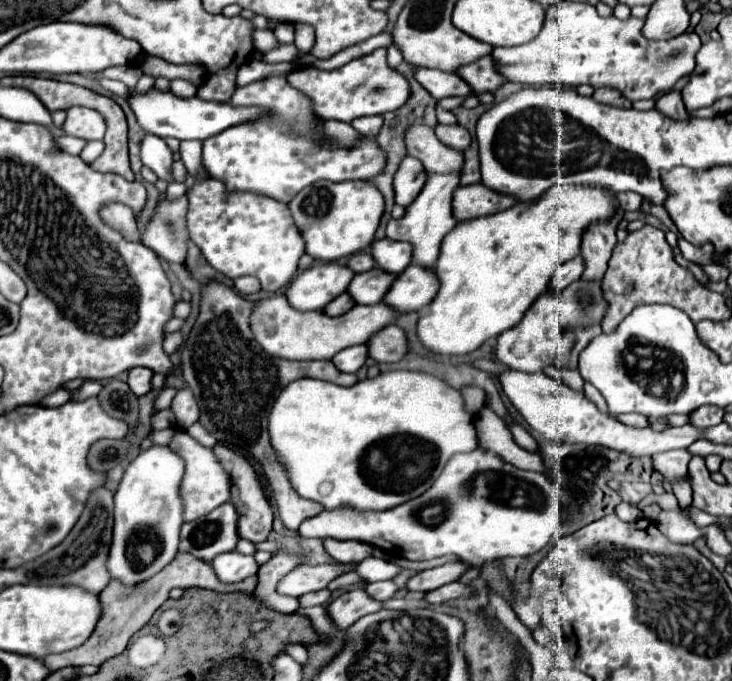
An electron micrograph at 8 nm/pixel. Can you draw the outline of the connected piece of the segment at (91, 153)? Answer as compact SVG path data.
M102 141L86 143L86 147L82 149L80 157L82 157L82 161L84 161L84 163L92 163L92 161L102 153L102 149L104 149L104 143L102 143Z

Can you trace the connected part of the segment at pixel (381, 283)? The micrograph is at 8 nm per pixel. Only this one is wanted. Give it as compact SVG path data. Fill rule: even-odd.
M370 269L368 273L354 275L354 279L348 285L348 295L358 305L376 305L382 301L384 293L388 291L388 285L392 285L394 277L388 277L388 273L380 269Z

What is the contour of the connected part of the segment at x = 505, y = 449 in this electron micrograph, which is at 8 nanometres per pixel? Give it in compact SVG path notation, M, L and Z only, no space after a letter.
M484 407L478 413L476 431L478 431L478 445L480 447L494 451L504 461L516 465L518 469L536 471L536 473L548 471L538 453L530 453L530 451L516 445L508 425L504 421L500 421L500 417L496 417L496 413L492 413L488 407Z

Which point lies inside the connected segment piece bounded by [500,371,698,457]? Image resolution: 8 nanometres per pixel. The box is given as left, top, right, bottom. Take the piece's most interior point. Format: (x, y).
(559, 413)

